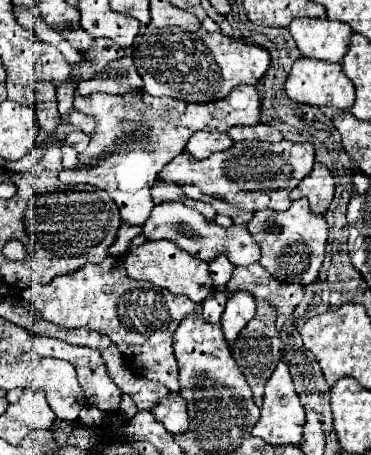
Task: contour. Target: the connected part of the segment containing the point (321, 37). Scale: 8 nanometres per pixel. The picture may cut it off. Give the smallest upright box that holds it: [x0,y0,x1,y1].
[289,19,353,63]

